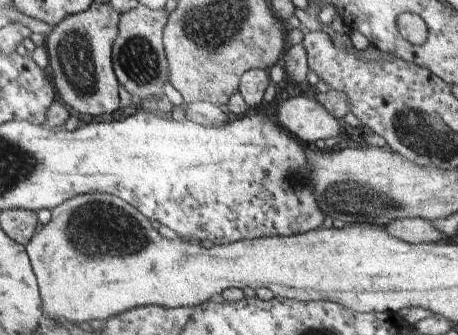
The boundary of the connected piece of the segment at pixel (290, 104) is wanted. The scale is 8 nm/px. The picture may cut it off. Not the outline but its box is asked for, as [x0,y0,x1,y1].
[276,96,343,147]

